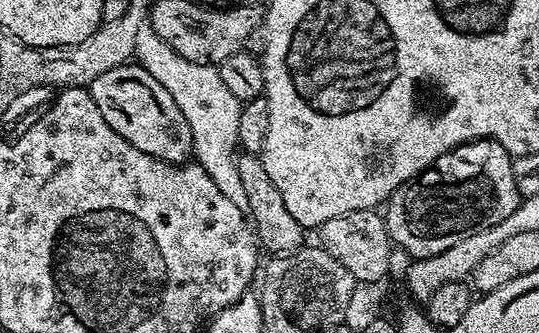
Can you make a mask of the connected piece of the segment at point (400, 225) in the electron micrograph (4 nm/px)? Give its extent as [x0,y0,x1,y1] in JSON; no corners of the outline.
[382,138,522,259]

